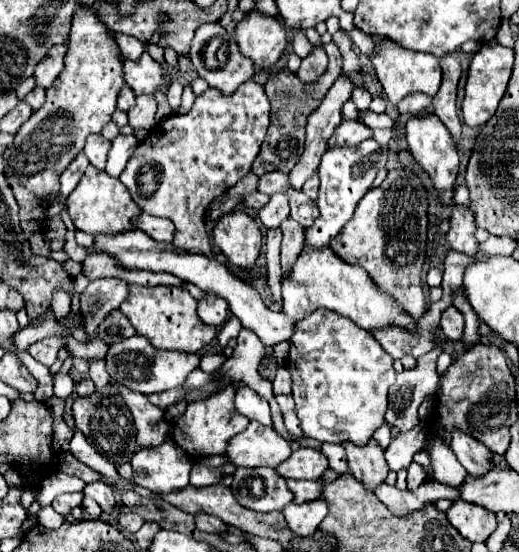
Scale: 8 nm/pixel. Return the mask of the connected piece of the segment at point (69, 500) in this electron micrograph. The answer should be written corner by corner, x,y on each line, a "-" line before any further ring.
82,492
60,494
60,496
56,496
56,498
54,498
52,508
54,508
56,512
60,512
60,514
68,516
68,514
70,514
70,510
72,510
74,506
80,506
80,504
82,504
82,498
84,498
84,494
82,494

